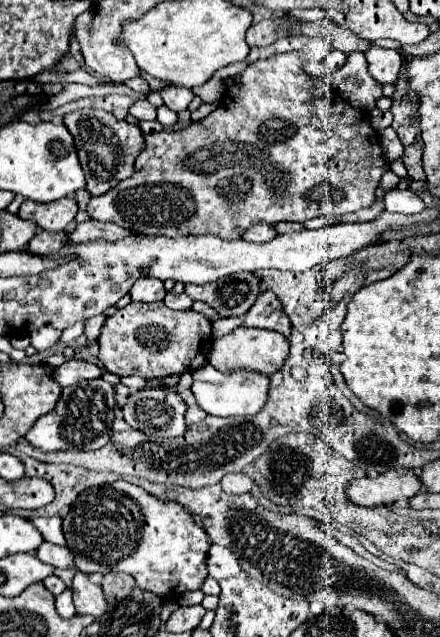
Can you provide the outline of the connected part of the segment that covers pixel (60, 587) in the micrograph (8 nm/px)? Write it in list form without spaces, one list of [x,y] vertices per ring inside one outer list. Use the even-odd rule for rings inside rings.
[[[52,574],[52,576],[48,576],[48,578],[44,580],[44,586],[46,586],[54,596],[58,596],[60,592],[64,592],[64,590],[66,590],[66,584],[64,584],[58,576],[54,576],[54,574]]]

